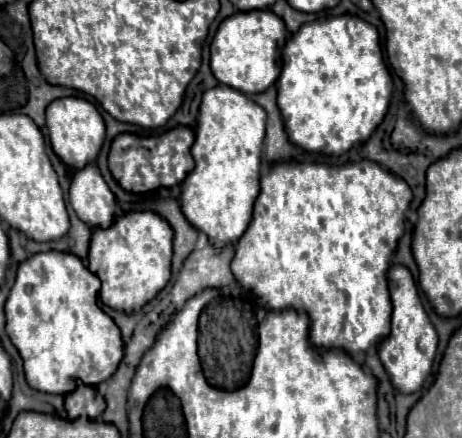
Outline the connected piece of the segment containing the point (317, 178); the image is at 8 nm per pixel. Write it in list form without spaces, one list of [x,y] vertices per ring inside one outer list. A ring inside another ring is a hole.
[[[369,160],[349,162],[340,166],[330,166],[322,163],[277,163],[267,175],[261,177],[261,191],[255,199],[253,207],[253,219],[243,233],[243,237],[235,245],[235,259],[233,259],[233,275],[235,279],[249,289],[261,305],[281,311],[281,309],[295,309],[305,311],[309,315],[309,339],[319,349],[343,349],[349,355],[361,355],[369,347],[377,347],[390,333],[392,304],[389,289],[387,289],[387,269],[391,263],[391,255],[397,247],[399,237],[405,229],[405,211],[411,203],[411,189],[403,179],[397,179],[389,171],[381,169],[377,163],[369,163]]]

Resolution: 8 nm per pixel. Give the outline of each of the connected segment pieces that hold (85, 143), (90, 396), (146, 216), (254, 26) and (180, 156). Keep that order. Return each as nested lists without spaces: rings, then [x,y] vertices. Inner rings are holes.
[[[63,97],[49,105],[47,109],[47,131],[49,141],[55,151],[55,155],[73,169],[81,169],[89,163],[93,163],[101,151],[103,139],[105,139],[105,123],[99,115],[97,107],[81,97]]]
[[[77,385],[77,389],[65,397],[65,403],[69,419],[85,415],[91,421],[95,421],[105,411],[105,399],[93,387],[87,385]]]
[[[133,211],[117,217],[109,229],[93,229],[87,267],[101,279],[101,301],[127,315],[149,303],[171,279],[171,241],[173,229],[151,211]]]
[[[269,9],[227,17],[211,41],[211,71],[215,79],[247,95],[263,93],[275,85],[281,73],[281,49],[285,45],[285,37],[285,23]]]
[[[173,127],[161,135],[141,137],[133,133],[121,133],[113,139],[109,151],[109,169],[127,193],[149,193],[155,189],[169,189],[179,185],[193,169],[193,157],[189,153],[193,145],[193,131],[189,127]]]

